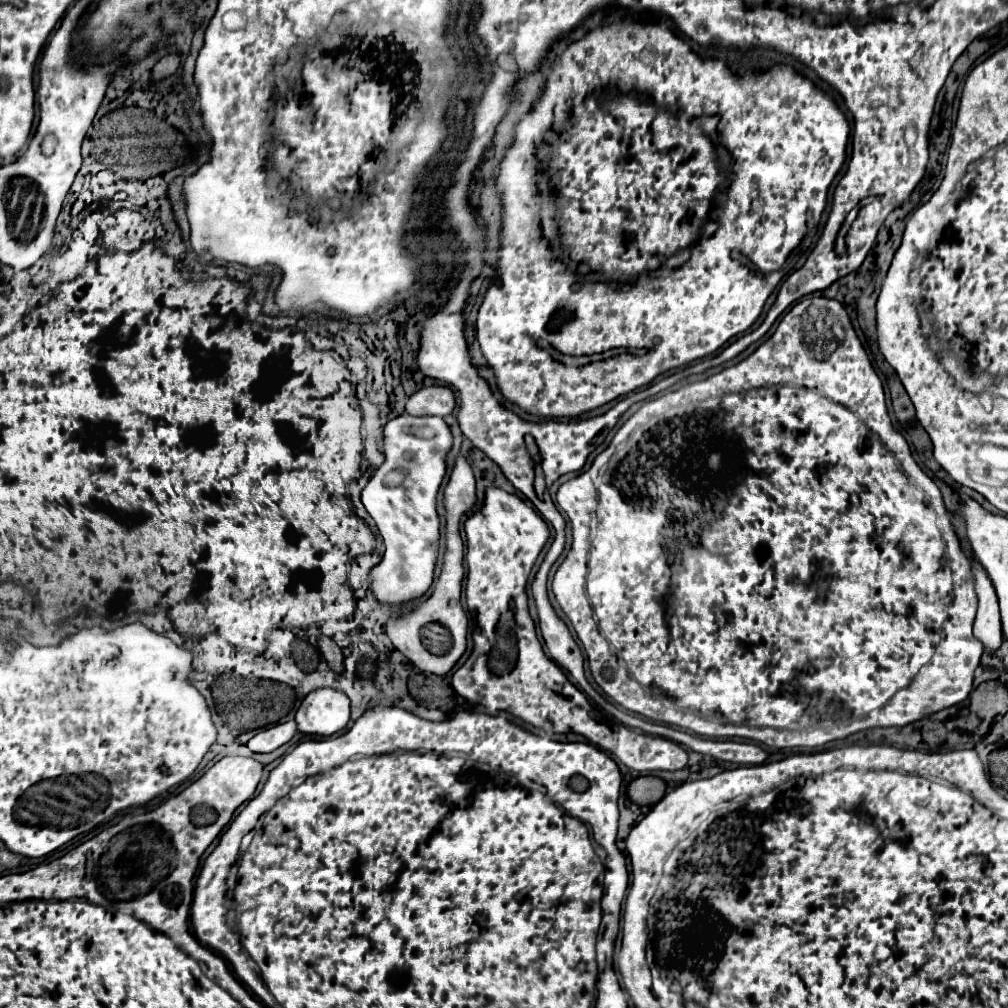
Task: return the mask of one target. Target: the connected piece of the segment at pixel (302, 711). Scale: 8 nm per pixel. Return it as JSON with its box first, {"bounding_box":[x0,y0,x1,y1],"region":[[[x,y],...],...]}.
{"bounding_box":[296,687,350,735],"region":[[[332,687],[306,695],[296,711],[298,731],[306,735],[334,735],[350,721],[350,699]]]}

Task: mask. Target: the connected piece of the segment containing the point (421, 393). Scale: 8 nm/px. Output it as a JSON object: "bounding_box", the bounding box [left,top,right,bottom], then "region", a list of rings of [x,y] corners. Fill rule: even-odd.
{"bounding_box":[406,385,456,415],"region":[[[430,385],[414,391],[406,401],[406,411],[412,415],[448,415],[456,405],[454,391],[448,385]]]}

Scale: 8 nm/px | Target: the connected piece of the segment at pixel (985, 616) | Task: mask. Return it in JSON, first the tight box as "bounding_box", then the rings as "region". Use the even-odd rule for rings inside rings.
{"bounding_box":[972,565,1002,649],"region":[[[972,565],[976,593],[978,593],[978,613],[974,621],[974,635],[984,643],[984,647],[998,649],[1002,643],[1002,627],[1000,627],[1000,613],[998,613],[998,599],[988,579],[984,567]]]}

